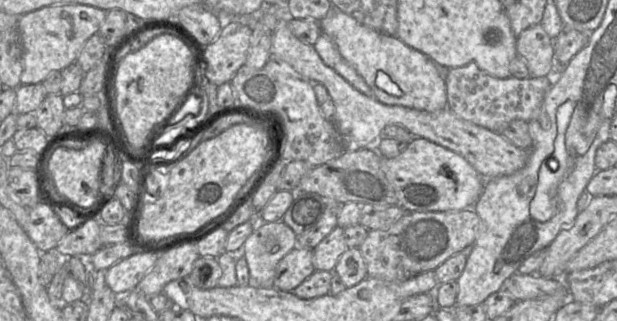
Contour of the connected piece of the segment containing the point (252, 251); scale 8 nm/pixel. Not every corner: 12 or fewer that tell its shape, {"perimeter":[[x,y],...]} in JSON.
{"perimeter":[[282,220],[259,223],[243,245],[250,285],[274,287],[296,246]]}

